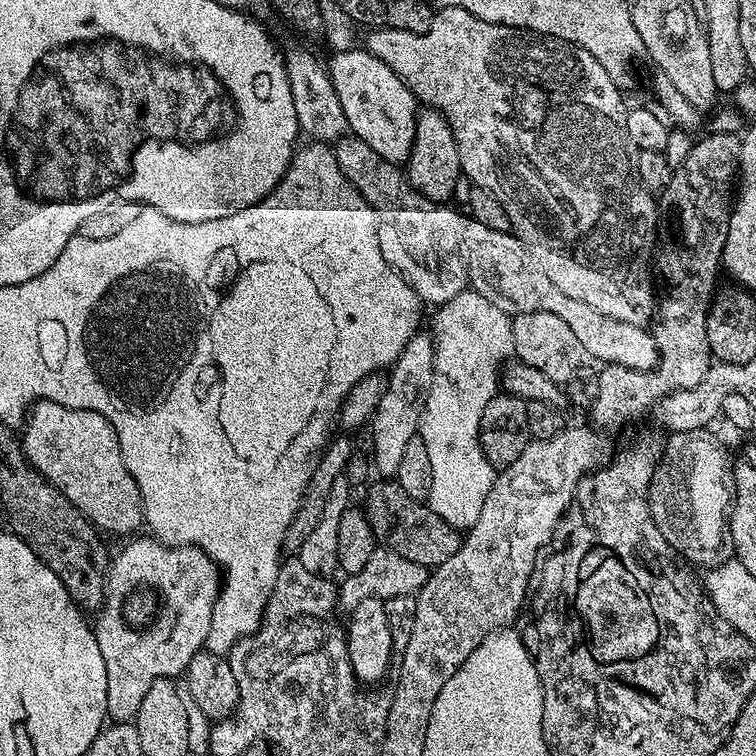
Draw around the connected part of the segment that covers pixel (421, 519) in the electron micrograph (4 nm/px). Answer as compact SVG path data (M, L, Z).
M373 483L367 489L368 497L362 503L362 511L370 522L370 530L376 536L377 545L402 554L402 558L410 558L410 562L418 562L429 570L436 569L442 562L446 562L446 558L454 558L454 554L458 554L462 536L457 529L438 518L438 514L434 514L434 510L425 501L407 496L400 489L399 483L380 483L384 484Z

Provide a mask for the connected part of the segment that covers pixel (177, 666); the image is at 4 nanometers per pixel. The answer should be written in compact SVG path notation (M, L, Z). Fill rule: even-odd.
M129 539L120 557L115 557L108 570L108 582L104 604L95 613L94 631L98 650L102 650L102 662L106 662L106 706L108 716L116 722L128 722L136 717L146 692L154 682L169 678L180 678L187 673L190 662L205 647L212 632L212 612L216 608L216 597L222 587L222 572L205 552L187 548L169 548L155 539ZM131 584L168 584L168 601L164 609L155 613L151 624L144 627L130 626L124 618L124 601Z

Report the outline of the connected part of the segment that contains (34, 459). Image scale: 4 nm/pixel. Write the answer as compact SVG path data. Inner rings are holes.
M37 400L31 405L23 425L22 447L24 458L33 468L41 472L44 479L56 489L59 495L65 496L78 511L88 519L88 523L101 533L113 532L116 536L127 537L136 527L145 523L144 503L140 497L138 486L126 470L126 462L122 458L120 443L112 423L102 414L94 410L67 408L53 400Z

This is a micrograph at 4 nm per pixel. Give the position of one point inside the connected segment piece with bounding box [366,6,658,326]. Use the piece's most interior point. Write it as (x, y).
(538, 122)

